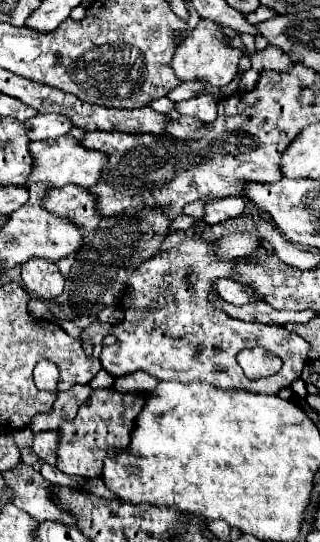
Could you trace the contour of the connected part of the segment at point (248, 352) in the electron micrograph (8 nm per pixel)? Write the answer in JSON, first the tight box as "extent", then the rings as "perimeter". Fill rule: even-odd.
{"extent":[237,347,279,379],"perimeter":[[[259,347],[255,349],[243,349],[237,355],[239,365],[243,367],[245,375],[251,379],[259,379],[259,377],[269,377],[275,371],[279,371],[279,357],[275,357],[273,353],[267,353]]]}

